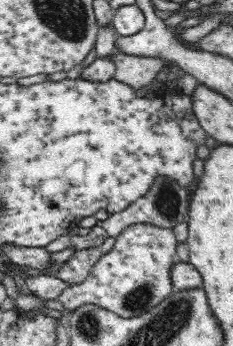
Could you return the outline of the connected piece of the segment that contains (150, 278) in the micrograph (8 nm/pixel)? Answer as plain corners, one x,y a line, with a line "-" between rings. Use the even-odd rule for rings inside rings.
148,222
129,224
115,236
113,248
95,262
95,266
91,268
90,276
87,276
81,285
73,286
73,288
68,287
63,294
59,295
59,301
71,312
79,306
95,304
100,308
107,309
107,311
115,312
115,314
125,319
149,312
174,292
171,269
177,263
175,258
177,245
178,242
175,240
173,228
155,226

